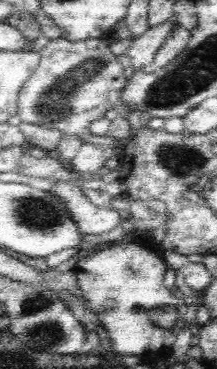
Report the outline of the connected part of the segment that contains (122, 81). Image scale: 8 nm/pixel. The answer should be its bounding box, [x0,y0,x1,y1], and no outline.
[17,36,127,144]

